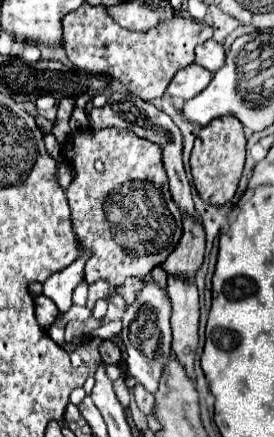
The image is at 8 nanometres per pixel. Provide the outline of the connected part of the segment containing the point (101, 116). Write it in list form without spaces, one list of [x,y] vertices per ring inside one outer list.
[[[111,94],[107,98],[107,104],[103,108],[93,108],[89,114],[89,130],[97,132],[103,130],[107,126],[119,126],[119,128],[127,128],[131,132],[135,132],[139,138],[145,138],[153,144],[157,144],[163,152],[163,166],[165,172],[169,176],[169,186],[171,186],[171,196],[173,200],[179,204],[179,208],[189,214],[189,216],[197,216],[195,208],[193,208],[193,200],[191,200],[191,184],[187,180],[183,162],[181,162],[181,150],[183,150],[183,140],[181,140],[181,130],[177,128],[177,124],[171,120],[169,114],[165,114],[163,110],[159,110],[157,106],[153,106],[147,100],[141,100],[139,96],[131,96],[131,94]]]

